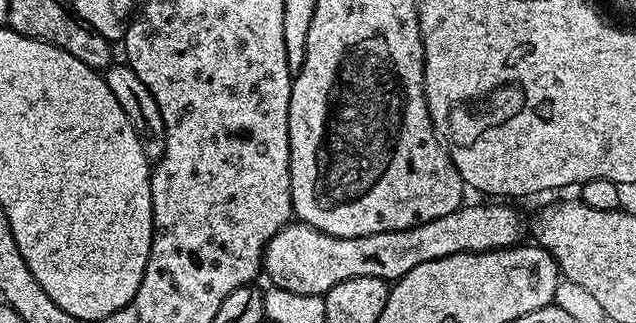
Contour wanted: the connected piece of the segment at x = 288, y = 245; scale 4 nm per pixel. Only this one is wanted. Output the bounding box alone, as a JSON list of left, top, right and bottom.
[262,204,523,296]

